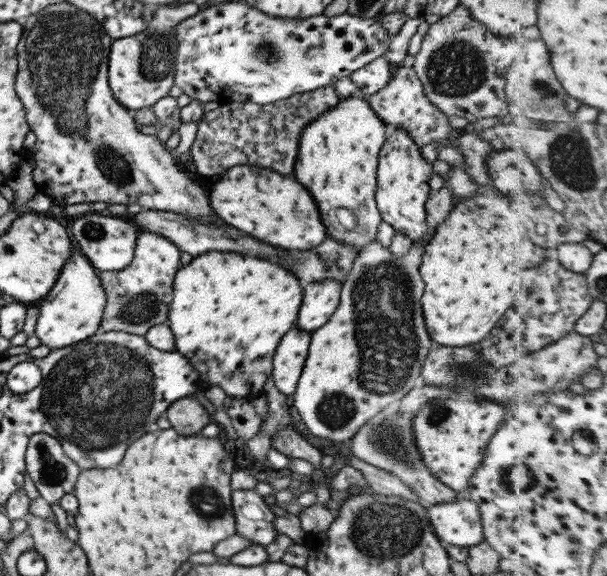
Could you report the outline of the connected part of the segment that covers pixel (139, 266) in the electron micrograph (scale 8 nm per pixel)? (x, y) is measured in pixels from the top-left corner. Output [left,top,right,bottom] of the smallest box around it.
[97,231,181,336]

